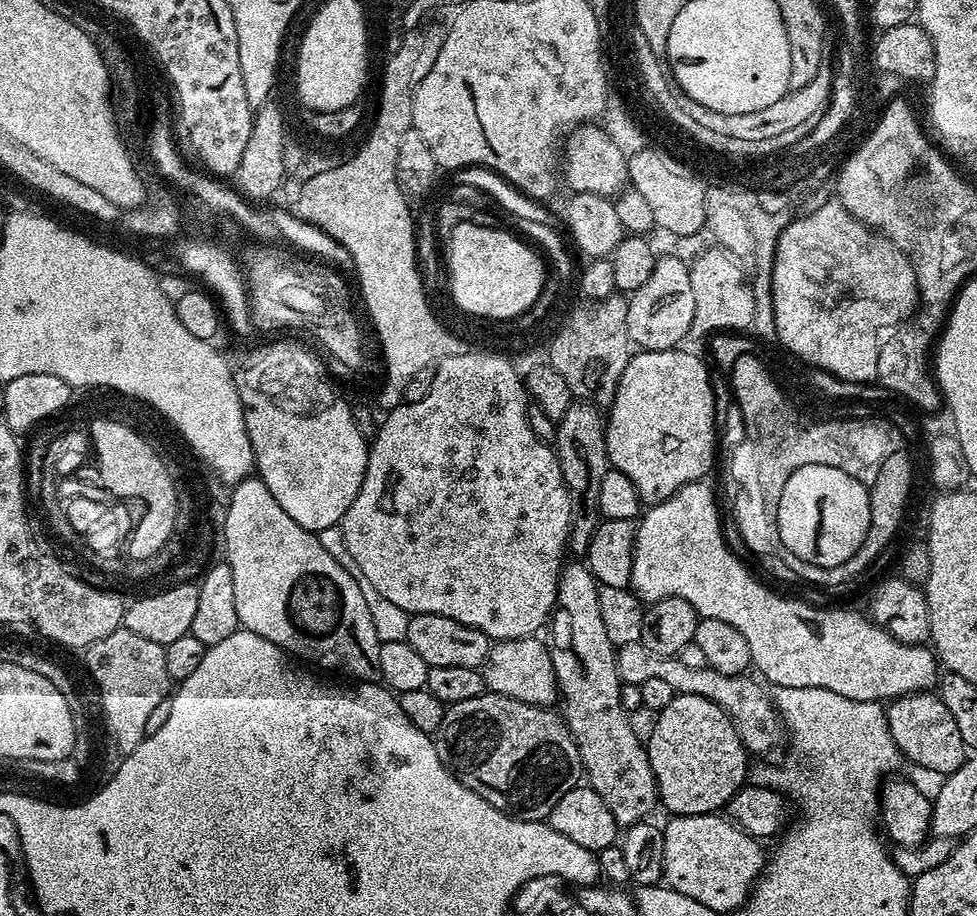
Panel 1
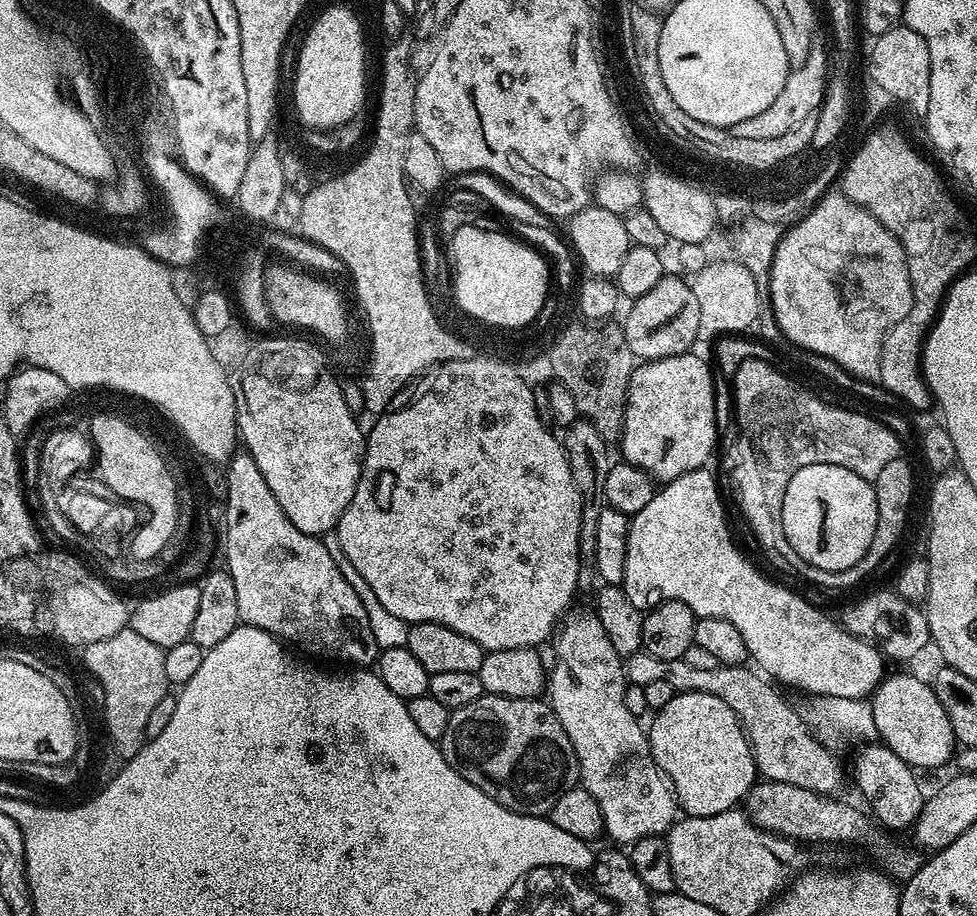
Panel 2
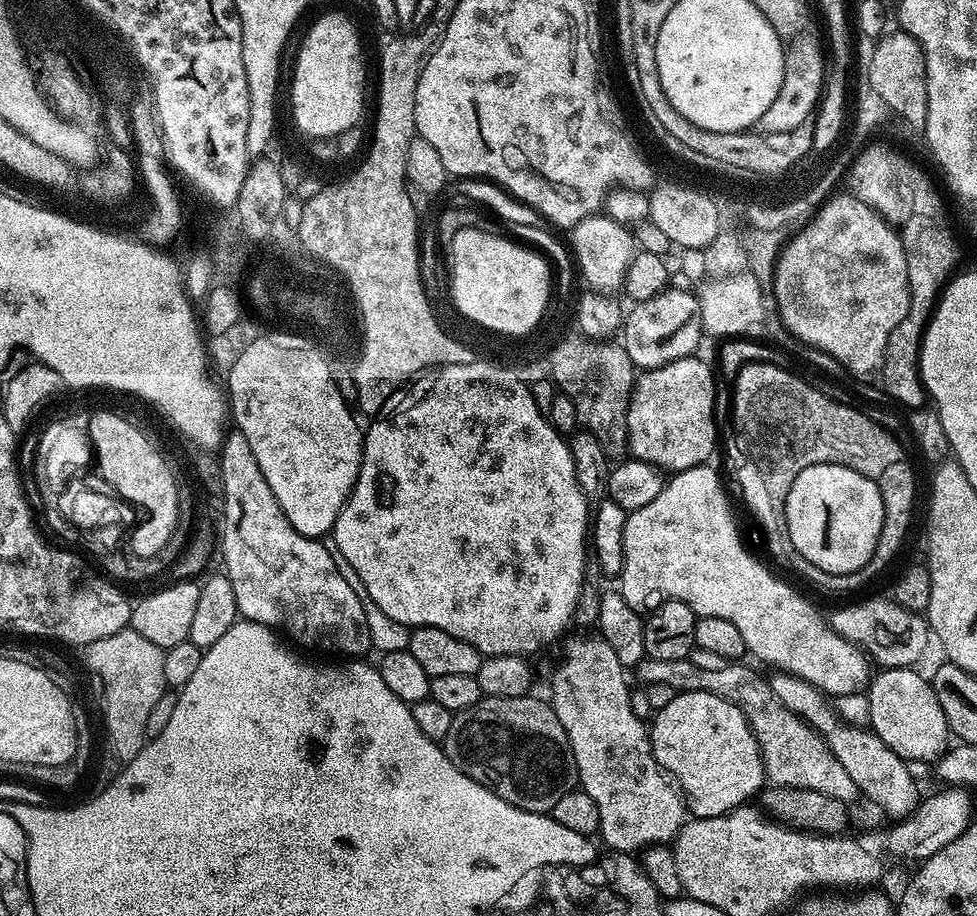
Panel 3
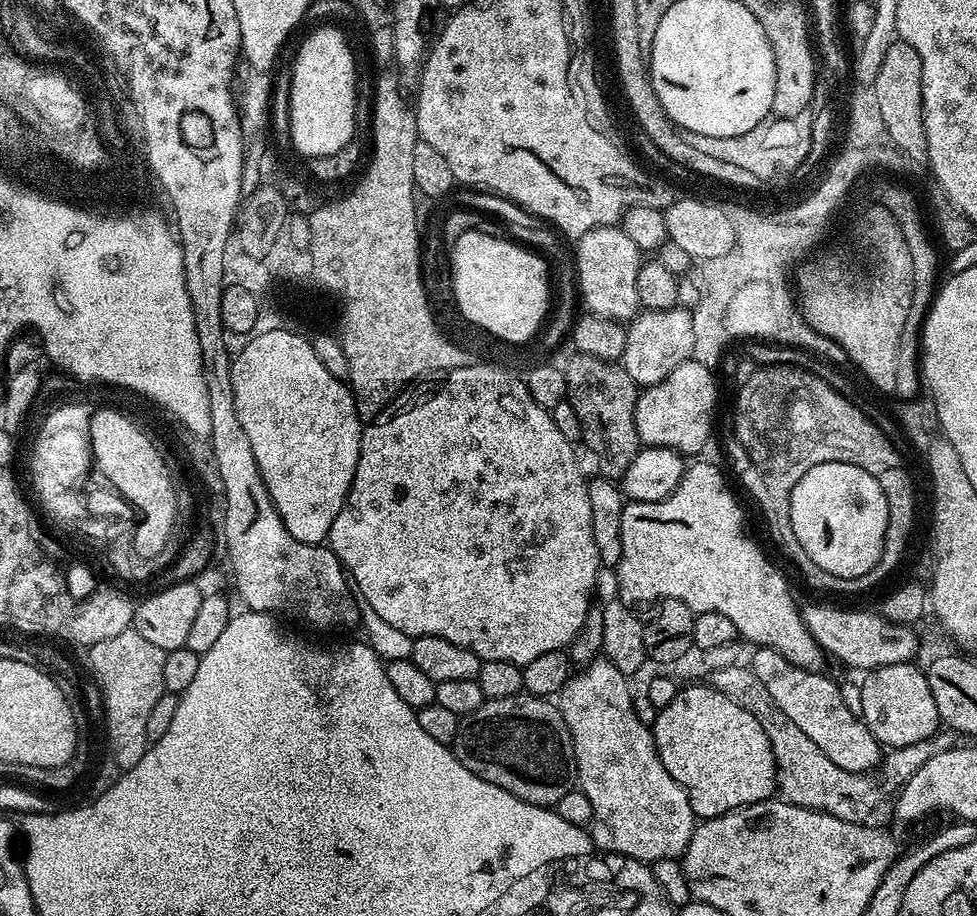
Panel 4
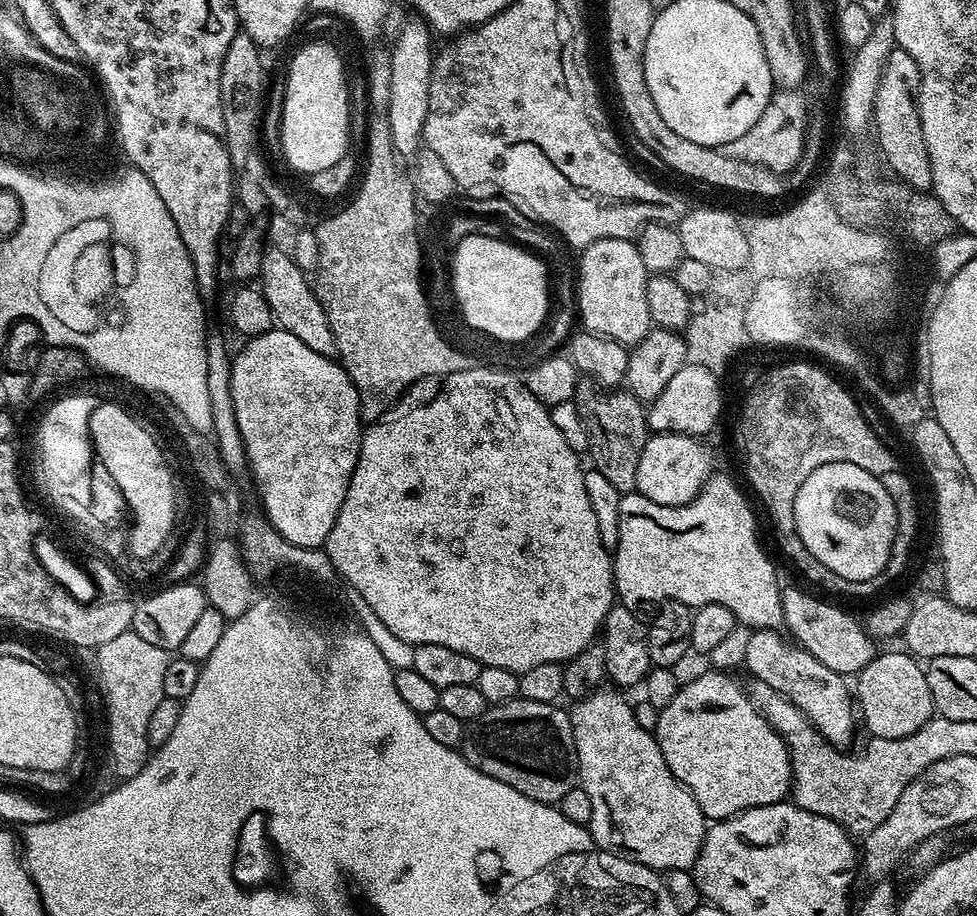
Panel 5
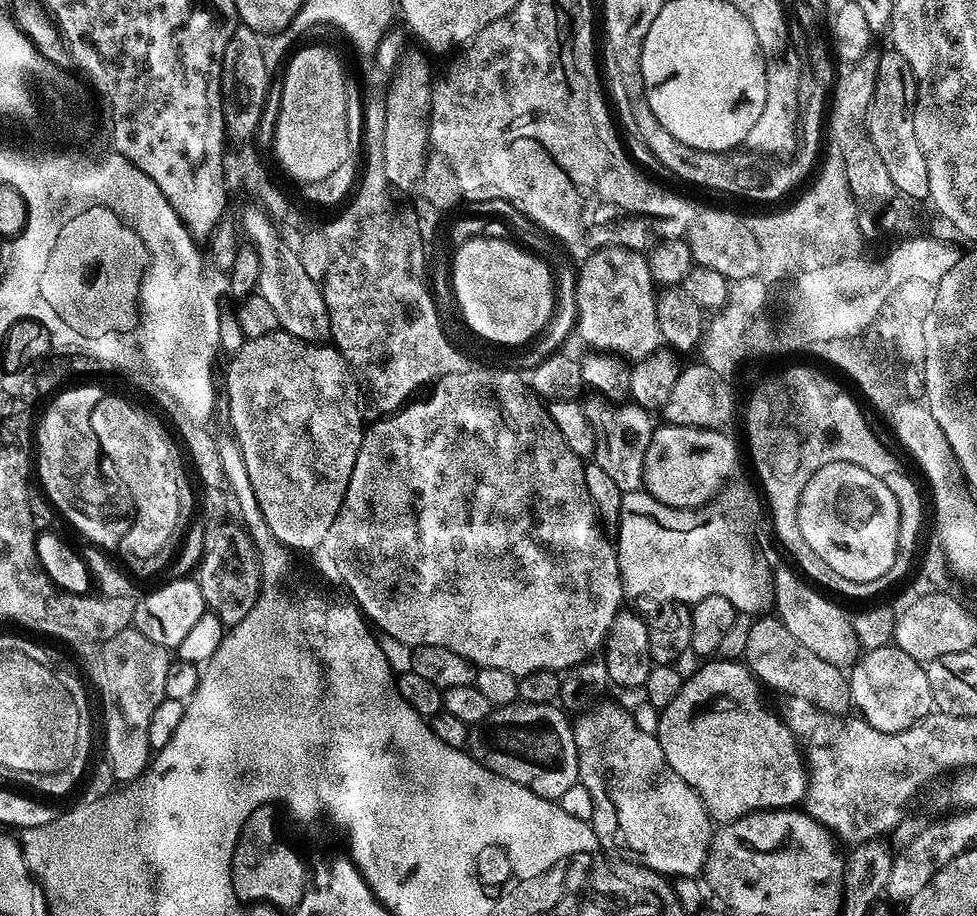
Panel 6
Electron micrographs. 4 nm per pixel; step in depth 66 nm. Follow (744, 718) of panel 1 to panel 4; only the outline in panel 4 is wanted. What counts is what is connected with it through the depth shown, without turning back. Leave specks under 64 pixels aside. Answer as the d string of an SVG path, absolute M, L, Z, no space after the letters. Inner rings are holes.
M748 664L708 672L706 680L711 687L726 694L726 698L738 702L742 710L750 710L754 718L758 718L762 730L766 730L766 738L770 738L774 750L778 792L783 799L816 812L829 812L834 818L842 818L846 822L862 824L869 819L867 816L880 800L880 792L871 780L873 777L834 766L834 762L830 762L830 758L826 758L826 754L822 754L822 750L818 750L818 746L814 746L814 742L810 742L810 738L806 738L806 734L802 734L802 730L798 730L798 726L794 726L782 710L778 710L774 698L770 698L770 690L762 686L758 674L754 674Z

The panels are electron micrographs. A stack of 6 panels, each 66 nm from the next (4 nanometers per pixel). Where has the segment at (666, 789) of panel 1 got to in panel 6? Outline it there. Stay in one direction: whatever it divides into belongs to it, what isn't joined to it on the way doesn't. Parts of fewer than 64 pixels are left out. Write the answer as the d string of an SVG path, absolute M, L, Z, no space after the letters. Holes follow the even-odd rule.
M719 658L709 659L696 673L685 679L682 690L678 690L678 694L674 697L674 702L670 702L670 706L660 709L660 721L658 722L658 730L656 737L662 746L662 754L666 754L666 762L670 762L670 766L674 770L674 774L678 774L678 778L682 778L692 787L698 794L698 798L702 798L702 802L706 806L708 815L712 817L717 825L730 824L743 816L749 816L752 812L771 812L773 810L792 810L803 801L808 795L808 774L809 769L806 763L805 753L802 751L801 741L795 732L788 726L788 721L783 715L780 716L776 712L768 709L768 704L764 701L762 685L759 680L753 676L748 669L748 665L740 660L721 660Z

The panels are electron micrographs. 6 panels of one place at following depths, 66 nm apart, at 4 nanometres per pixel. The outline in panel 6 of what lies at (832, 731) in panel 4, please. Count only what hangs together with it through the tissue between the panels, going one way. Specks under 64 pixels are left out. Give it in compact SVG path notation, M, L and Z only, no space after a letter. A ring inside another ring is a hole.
M764 614L753 619L742 660L761 685L781 688L789 697L806 698L806 702L824 712L844 714L849 711L847 675L830 662L822 662L818 654L806 650L775 615Z

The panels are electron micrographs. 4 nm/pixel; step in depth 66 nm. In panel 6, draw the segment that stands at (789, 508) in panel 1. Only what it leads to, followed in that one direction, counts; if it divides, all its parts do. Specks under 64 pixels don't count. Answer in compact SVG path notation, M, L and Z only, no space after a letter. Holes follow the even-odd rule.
M833 462L822 466L806 482L806 490L802 490L802 498L798 506L798 524L802 526L802 538L806 538L806 546L818 554L818 558L847 580L854 582L872 582L882 577L894 566L898 554L899 508L889 487L879 476L870 474L862 467L850 465L849 462Z

